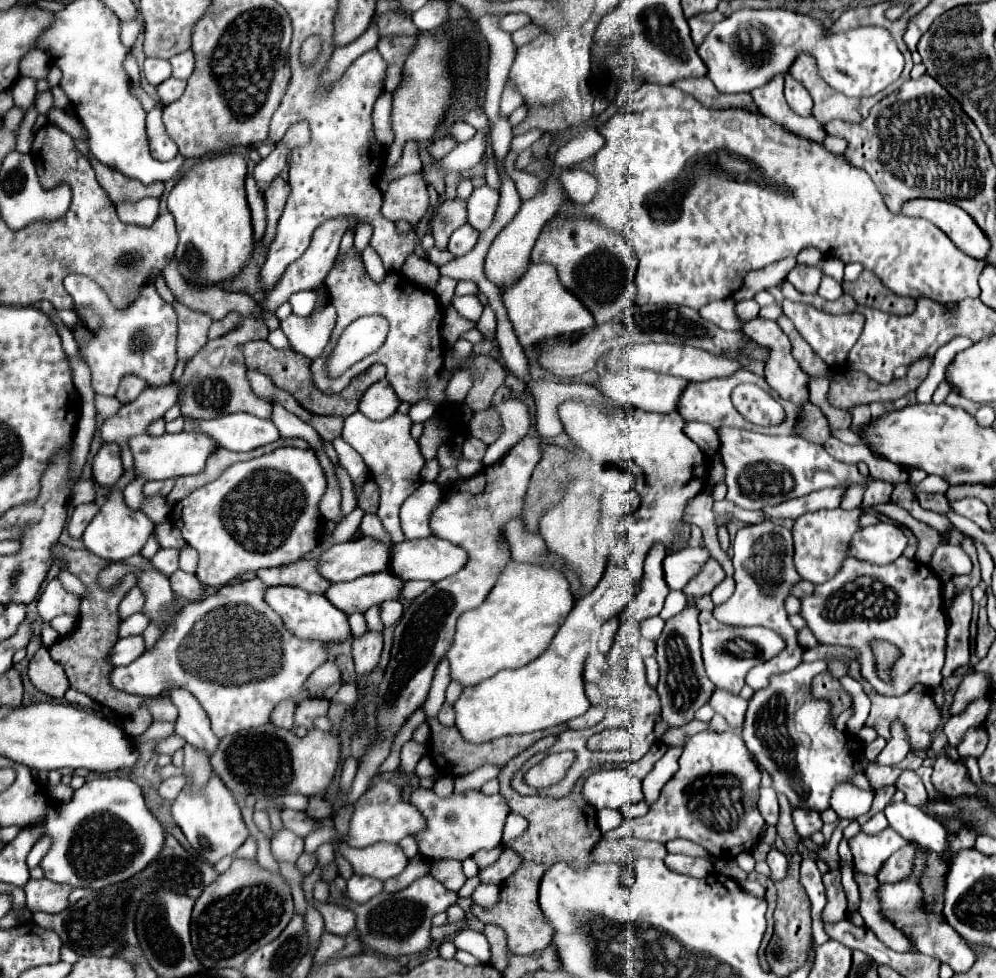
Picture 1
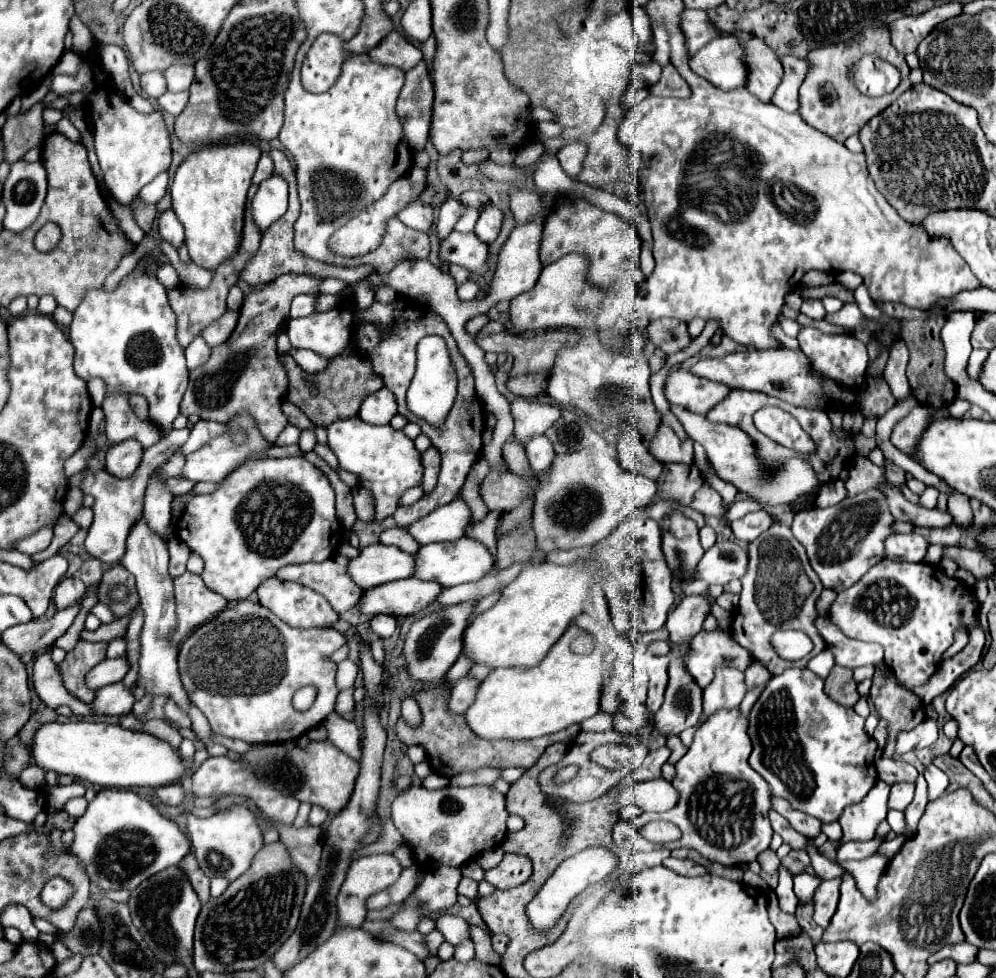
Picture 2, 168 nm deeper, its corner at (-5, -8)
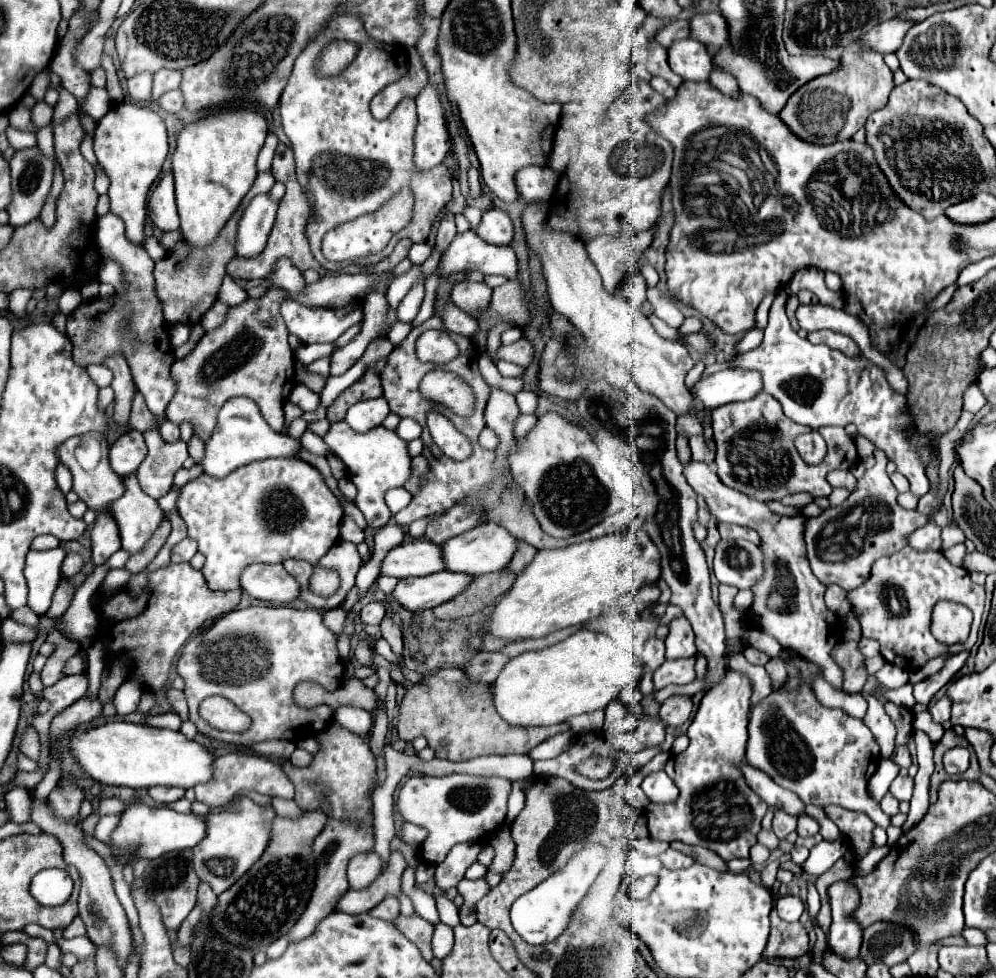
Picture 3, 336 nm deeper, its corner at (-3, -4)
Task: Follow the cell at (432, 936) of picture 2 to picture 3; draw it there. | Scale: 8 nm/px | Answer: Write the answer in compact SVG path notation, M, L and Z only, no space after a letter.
M400 915L396 919L396 927L400 929L402 935L406 935L422 953L422 957L426 961L432 961L432 935L434 935L434 925L424 921L422 917L414 915L414 917L404 917Z

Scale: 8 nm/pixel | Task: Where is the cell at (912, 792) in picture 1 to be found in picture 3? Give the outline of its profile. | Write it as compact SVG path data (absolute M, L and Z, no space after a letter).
M896 747L890 759L892 759L900 769L908 769L908 767L912 765L912 759L910 759L910 753L908 753L906 747Z

